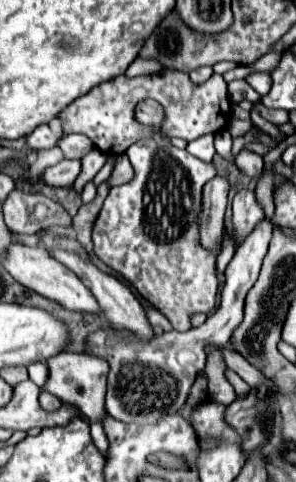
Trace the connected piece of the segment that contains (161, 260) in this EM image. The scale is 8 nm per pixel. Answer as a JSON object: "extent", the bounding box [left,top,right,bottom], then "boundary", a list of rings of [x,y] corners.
{"extent":[93,135,217,331],"boundary":[[[155,135],[151,141],[137,141],[127,149],[127,157],[135,169],[135,175],[133,181],[109,191],[93,225],[95,253],[107,267],[131,281],[137,291],[171,321],[175,331],[189,331],[193,315],[209,313],[217,307],[217,255],[205,251],[205,247],[199,243],[201,189],[209,179],[217,175],[217,169],[213,163],[205,163],[187,151],[173,147],[169,139],[161,135]]]}

